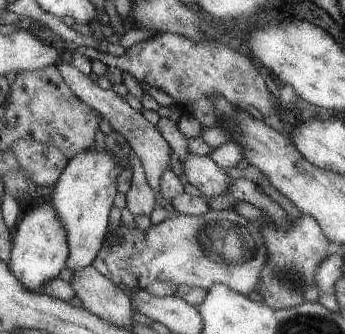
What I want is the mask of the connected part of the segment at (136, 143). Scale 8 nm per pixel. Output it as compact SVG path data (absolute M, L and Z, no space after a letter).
M61 62L57 64L66 83L72 88L73 92L90 107L93 107L106 121L109 121L114 129L131 145L132 151L140 158L144 166L144 175L152 188L152 192L159 194L160 178L169 165L170 147L162 134L155 126L150 124L142 113L132 108L124 97L117 95L114 91L101 88L95 81L94 76L85 75L80 72L73 64Z

